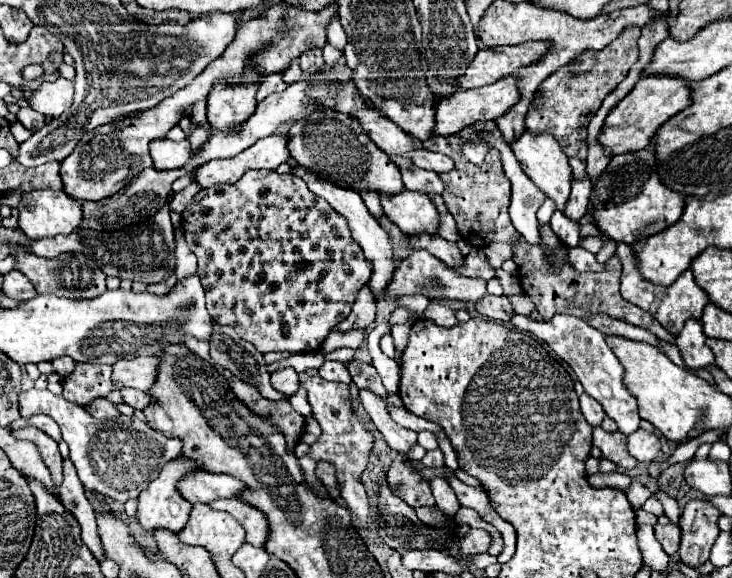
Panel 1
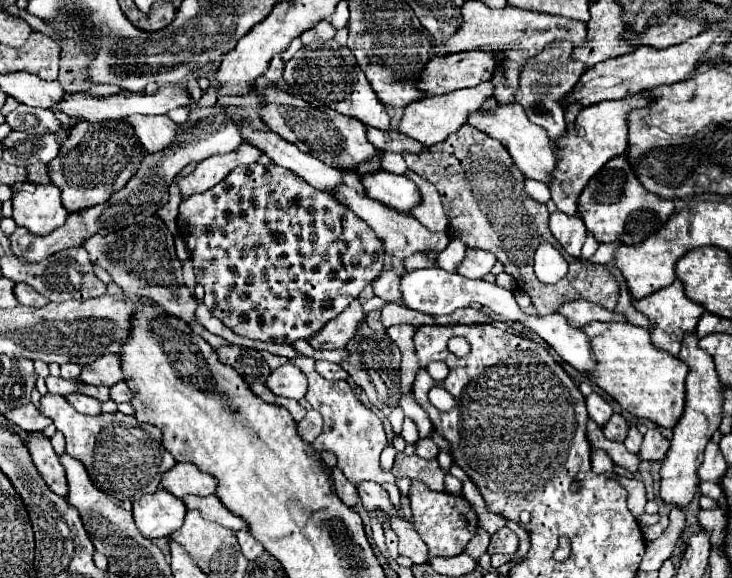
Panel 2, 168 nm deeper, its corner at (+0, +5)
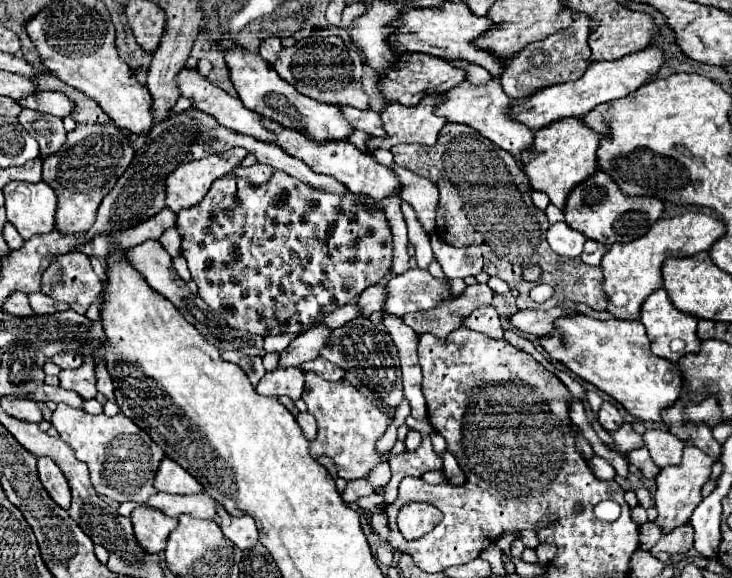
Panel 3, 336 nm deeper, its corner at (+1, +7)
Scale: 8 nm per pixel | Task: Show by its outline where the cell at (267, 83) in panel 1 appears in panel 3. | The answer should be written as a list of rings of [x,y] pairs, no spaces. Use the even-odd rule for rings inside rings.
[[[268,39],[260,43],[260,57],[264,61],[268,61],[270,65],[274,65],[274,61],[278,59],[278,53],[282,51],[282,43],[280,39]]]

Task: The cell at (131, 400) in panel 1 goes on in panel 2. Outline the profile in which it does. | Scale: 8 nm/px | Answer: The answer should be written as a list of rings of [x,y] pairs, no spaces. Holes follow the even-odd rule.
[[[123,381],[115,383],[109,393],[111,393],[109,399],[115,401],[115,403],[129,403],[129,401],[131,401],[131,391],[129,391],[129,387],[127,387]]]

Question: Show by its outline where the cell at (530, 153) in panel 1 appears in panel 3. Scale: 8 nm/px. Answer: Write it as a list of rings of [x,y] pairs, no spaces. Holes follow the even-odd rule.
[[[492,79],[488,85],[482,85],[482,87],[476,87],[476,85],[470,85],[468,81],[464,81],[462,85],[444,93],[444,97],[446,97],[446,101],[442,105],[438,105],[438,115],[446,117],[448,121],[464,123],[464,125],[476,129],[480,135],[484,135],[486,139],[490,139],[492,143],[496,143],[498,147],[508,151],[516,161],[520,161],[520,155],[524,151],[532,149],[534,131],[528,129],[526,125],[522,125],[520,121],[514,121],[514,117],[510,115],[512,101],[510,101],[510,97],[506,97],[500,81]]]

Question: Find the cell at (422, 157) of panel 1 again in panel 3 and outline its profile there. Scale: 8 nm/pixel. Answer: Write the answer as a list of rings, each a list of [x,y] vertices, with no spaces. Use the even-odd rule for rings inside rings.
[[[340,107],[342,113],[346,115],[346,119],[350,121],[350,125],[358,131],[364,131],[372,137],[386,137],[386,131],[382,129],[382,121],[380,121],[380,115],[374,113],[372,109],[354,109],[354,107]]]

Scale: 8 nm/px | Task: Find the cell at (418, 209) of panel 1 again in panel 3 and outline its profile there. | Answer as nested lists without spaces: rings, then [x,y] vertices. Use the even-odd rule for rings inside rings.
[[[262,119],[264,125],[268,129],[272,129],[276,133],[276,141],[278,145],[292,157],[296,159],[302,159],[308,167],[312,167],[316,173],[326,173],[326,175],[332,175],[336,177],[338,181],[342,181],[352,193],[356,195],[366,195],[370,199],[374,199],[376,203],[390,197],[390,195],[398,195],[400,193],[400,181],[396,177],[396,173],[386,167],[386,165],[380,165],[370,153],[362,153],[358,151],[352,143],[348,141],[326,141],[326,143],[314,143],[310,141],[310,137],[306,137],[304,133],[300,131],[294,131],[294,129],[286,129],[282,127],[280,123],[274,123],[274,121],[268,121],[268,119]]]

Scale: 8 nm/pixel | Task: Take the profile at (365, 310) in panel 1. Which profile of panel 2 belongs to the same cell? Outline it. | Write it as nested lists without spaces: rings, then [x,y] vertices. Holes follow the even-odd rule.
[[[355,299],[341,315],[331,319],[323,329],[319,329],[307,341],[313,349],[319,349],[319,351],[343,349],[347,345],[347,341],[355,335],[361,319],[363,319],[363,307]]]

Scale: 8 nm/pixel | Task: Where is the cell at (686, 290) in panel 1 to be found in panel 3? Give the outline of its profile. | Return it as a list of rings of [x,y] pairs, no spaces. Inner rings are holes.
[[[666,289],[654,291],[654,293],[644,301],[642,311],[640,311],[640,321],[642,321],[644,327],[646,327],[646,333],[648,333],[648,339],[650,339],[650,343],[652,343],[652,353],[654,353],[654,355],[664,357],[664,359],[668,359],[668,361],[672,361],[672,363],[678,363],[678,359],[680,359],[684,353],[698,353],[698,349],[700,349],[700,339],[698,339],[698,335],[696,335],[698,317],[678,311],[678,309],[674,307],[674,303],[670,301]],[[672,339],[682,339],[682,341],[686,343],[684,351],[674,353],[674,351],[670,349],[670,341],[672,341]]]

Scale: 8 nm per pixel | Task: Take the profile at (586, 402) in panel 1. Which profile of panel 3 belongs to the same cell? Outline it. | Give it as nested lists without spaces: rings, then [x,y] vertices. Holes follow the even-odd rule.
[[[608,401],[602,403],[602,407],[598,411],[598,421],[606,431],[616,431],[622,425],[622,417],[620,417],[618,409]]]

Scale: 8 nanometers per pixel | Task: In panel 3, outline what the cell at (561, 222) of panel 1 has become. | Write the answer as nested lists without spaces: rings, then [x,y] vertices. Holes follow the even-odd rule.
[[[564,221],[554,223],[548,229],[548,243],[550,243],[552,251],[556,251],[562,257],[580,257],[584,241],[586,241],[586,237],[582,233],[570,229],[570,225],[564,225]]]

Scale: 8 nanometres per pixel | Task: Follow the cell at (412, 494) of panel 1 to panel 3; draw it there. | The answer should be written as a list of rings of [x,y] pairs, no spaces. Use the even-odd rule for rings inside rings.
[[[408,416],[405,420],[405,424],[410,428],[420,432],[422,436],[422,445],[416,449],[416,451],[404,451],[400,455],[392,455],[388,459],[390,463],[390,469],[392,469],[392,479],[388,481],[388,485],[384,487],[386,493],[384,493],[384,501],[389,505],[395,501],[398,496],[398,483],[406,477],[406,475],[412,475],[412,477],[422,477],[426,471],[442,471],[442,457],[436,455],[432,451],[432,445],[430,445],[430,432],[433,431],[433,427],[428,421],[418,421],[412,416]]]

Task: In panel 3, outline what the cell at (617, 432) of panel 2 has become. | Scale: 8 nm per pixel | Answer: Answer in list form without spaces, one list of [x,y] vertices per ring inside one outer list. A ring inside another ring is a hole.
[[[622,423],[614,433],[610,433],[612,439],[614,439],[614,449],[620,451],[620,453],[628,453],[636,447],[642,447],[644,441],[642,437],[632,429],[630,423]]]

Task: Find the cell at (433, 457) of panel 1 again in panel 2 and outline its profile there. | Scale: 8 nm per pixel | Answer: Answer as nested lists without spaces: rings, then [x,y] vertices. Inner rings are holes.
[[[425,437],[425,439],[419,439],[415,443],[415,455],[423,457],[423,459],[435,459],[439,453],[439,447],[433,443],[431,437]]]

